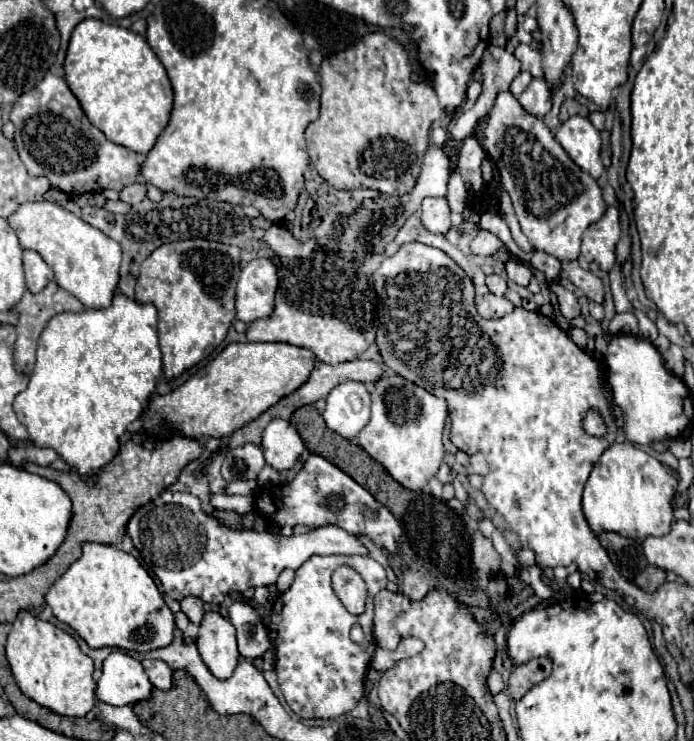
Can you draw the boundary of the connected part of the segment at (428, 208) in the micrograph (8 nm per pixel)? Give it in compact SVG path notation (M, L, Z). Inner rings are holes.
M424 198L420 206L420 220L430 232L446 234L452 228L446 198Z

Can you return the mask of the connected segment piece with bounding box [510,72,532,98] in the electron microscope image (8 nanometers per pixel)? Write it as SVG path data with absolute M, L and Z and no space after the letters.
M522 72L512 84L510 84L510 92L512 92L512 96L520 96L522 92L524 92L524 88L530 84L530 80L532 80L532 74L528 74L528 72Z

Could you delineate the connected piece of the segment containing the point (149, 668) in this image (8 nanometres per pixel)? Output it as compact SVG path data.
M142 660L142 666L154 688L160 690L172 688L172 668L168 668L168 664L164 664L162 660Z

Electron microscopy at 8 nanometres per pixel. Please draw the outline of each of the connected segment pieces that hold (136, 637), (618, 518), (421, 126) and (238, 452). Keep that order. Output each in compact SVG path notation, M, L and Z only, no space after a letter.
M84 544L82 556L48 590L46 604L90 648L122 648L150 652L172 642L174 614L164 604L152 576L124 550L106 544Z
M614 442L594 464L594 470L584 488L582 510L596 534L618 532L636 540L642 540L646 536L664 536L670 532L670 524L674 520L672 498L676 484L678 480L656 458L630 442Z
M372 32L355 46L320 64L320 118L306 128L308 156L316 172L334 188L374 188L384 194L408 194L428 150L428 128L442 116L436 92L412 80L404 44L384 32Z
M244 444L226 452L222 464L222 478L226 482L236 480L256 480L260 470L266 466L264 454L254 444Z

